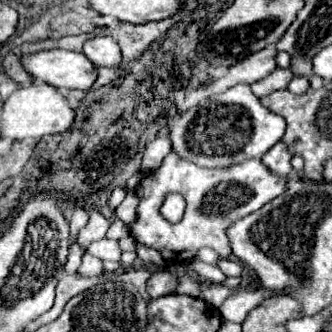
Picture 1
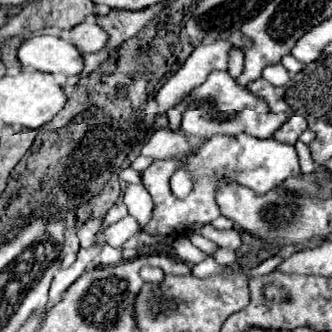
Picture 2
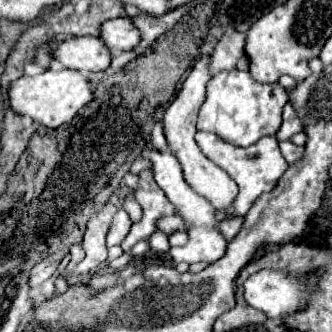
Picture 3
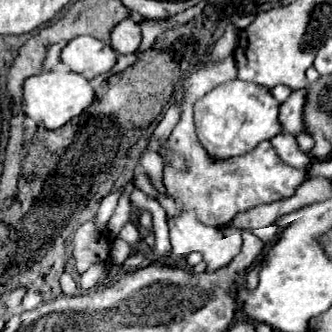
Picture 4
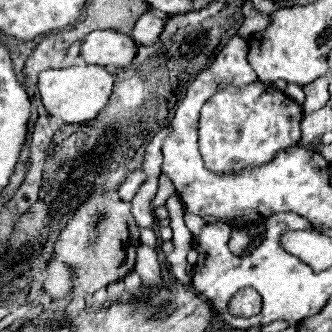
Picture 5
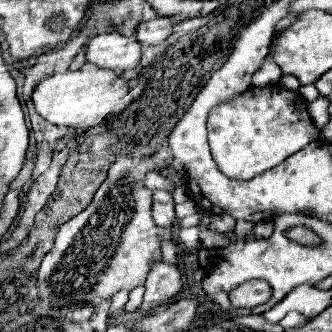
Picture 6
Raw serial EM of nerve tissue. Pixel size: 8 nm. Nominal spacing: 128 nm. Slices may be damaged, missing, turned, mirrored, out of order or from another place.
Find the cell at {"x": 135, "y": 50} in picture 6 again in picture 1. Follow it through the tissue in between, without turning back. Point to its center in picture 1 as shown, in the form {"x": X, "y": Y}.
{"x": 68, "y": 69}

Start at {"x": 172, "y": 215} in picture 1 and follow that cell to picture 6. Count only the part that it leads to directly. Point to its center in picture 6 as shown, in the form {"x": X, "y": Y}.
{"x": 285, "y": 265}

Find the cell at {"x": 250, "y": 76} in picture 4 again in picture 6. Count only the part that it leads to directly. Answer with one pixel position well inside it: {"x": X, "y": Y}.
{"x": 320, "y": 40}

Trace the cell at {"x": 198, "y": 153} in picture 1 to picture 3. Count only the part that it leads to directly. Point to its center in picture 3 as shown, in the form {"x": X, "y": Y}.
{"x": 237, "y": 110}

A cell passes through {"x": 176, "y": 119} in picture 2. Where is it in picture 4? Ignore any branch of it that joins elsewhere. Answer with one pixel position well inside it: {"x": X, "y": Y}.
{"x": 151, "y": 162}

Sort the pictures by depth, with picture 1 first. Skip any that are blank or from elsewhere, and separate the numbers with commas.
1, 2, 3, 4, 5, 6

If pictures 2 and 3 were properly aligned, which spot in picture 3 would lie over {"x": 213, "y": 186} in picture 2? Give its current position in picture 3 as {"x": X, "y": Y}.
{"x": 200, "y": 188}

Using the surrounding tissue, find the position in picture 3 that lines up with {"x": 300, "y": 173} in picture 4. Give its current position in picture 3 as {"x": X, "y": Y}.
{"x": 309, "y": 169}

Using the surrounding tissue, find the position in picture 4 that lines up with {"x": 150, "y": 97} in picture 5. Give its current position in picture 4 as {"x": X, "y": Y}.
{"x": 141, "y": 101}

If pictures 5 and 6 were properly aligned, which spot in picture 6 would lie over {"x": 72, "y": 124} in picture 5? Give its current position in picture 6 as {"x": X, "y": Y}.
{"x": 63, "y": 131}

